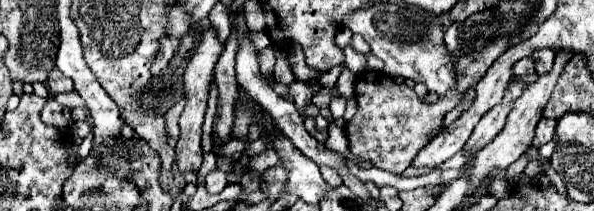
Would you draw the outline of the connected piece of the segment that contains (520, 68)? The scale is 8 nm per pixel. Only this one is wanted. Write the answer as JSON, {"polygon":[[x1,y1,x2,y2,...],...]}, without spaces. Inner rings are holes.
{"polygon":[[522,58,514,64,514,76,524,76,534,72,534,60,532,58]]}

